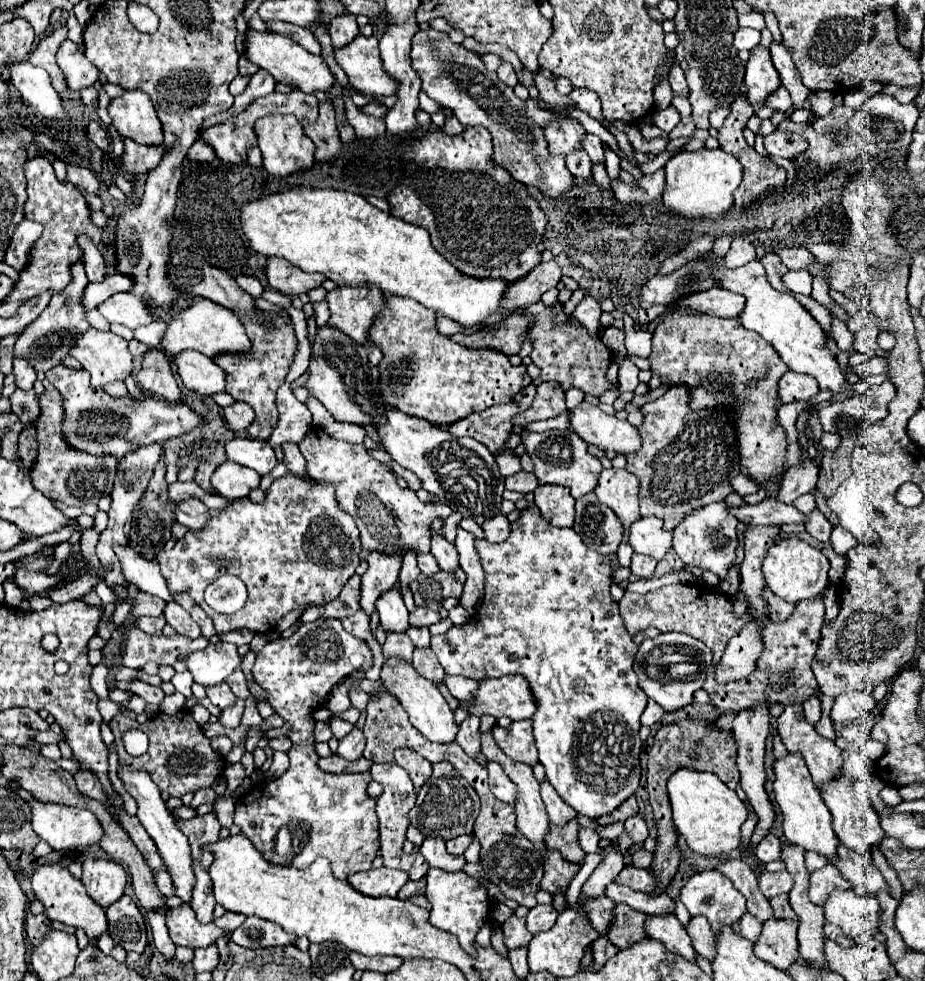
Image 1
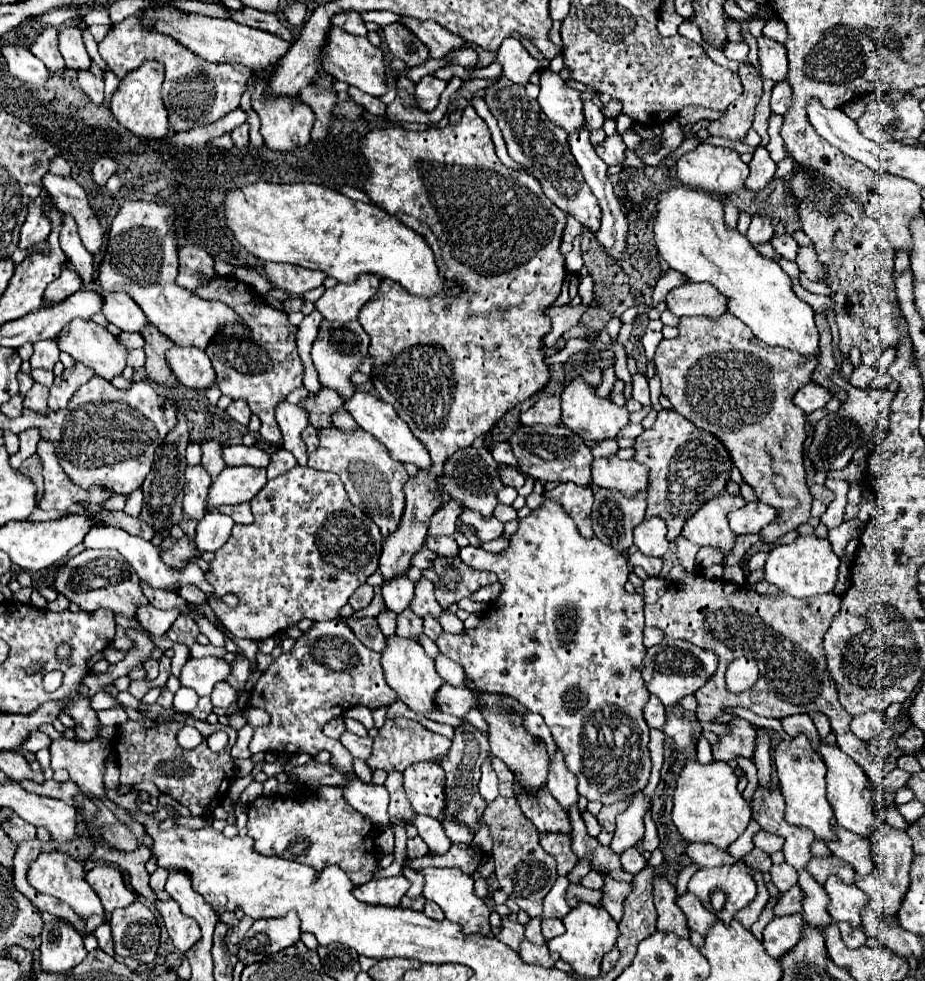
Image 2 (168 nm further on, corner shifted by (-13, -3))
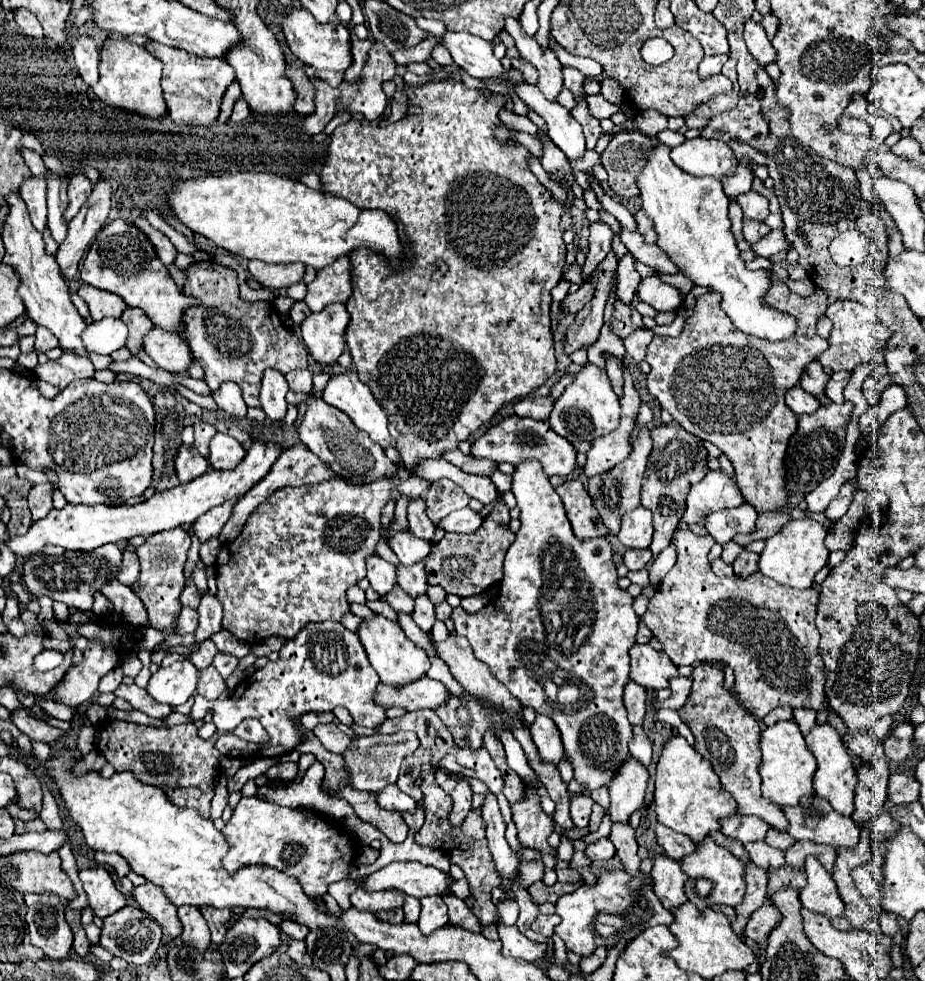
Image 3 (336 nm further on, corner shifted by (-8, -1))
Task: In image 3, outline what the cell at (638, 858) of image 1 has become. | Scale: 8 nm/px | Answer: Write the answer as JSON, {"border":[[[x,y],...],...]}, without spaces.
{"border":[[[603,837],[595,843],[589,843],[585,847],[585,853],[591,861],[609,861],[615,855],[615,847],[611,845],[611,841],[607,837]]]}

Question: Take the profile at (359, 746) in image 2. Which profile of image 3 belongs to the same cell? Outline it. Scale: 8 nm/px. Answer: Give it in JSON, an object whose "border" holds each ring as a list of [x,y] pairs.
{"border":[[[329,723],[329,725],[317,725],[313,729],[313,733],[321,741],[321,745],[327,751],[331,751],[331,753],[343,753],[349,747],[349,743],[351,743],[351,737],[345,735],[345,733],[341,733],[337,729],[337,725],[333,725],[333,723]]]}

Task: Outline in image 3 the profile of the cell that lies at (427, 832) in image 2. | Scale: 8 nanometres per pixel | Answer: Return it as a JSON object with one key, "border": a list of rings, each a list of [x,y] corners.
{"border":[[[387,785],[387,789],[381,789],[379,793],[375,793],[375,801],[379,803],[379,807],[391,809],[391,811],[413,811],[417,807],[417,803],[405,795],[397,785]]]}

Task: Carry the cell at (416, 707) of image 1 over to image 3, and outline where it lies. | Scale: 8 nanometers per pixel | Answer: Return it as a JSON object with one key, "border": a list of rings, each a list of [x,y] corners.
{"border":[[[373,615],[371,619],[363,619],[359,629],[357,629],[357,637],[361,641],[361,645],[367,651],[367,657],[371,661],[371,667],[377,671],[381,683],[387,685],[407,685],[413,683],[421,677],[425,677],[427,669],[429,669],[429,657],[427,653],[423,653],[423,649],[419,649],[399,627],[397,621],[391,621],[383,615]]]}

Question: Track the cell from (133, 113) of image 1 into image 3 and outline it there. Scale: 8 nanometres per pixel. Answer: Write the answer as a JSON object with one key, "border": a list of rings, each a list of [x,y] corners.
{"border":[[[105,39],[99,53],[101,53],[99,81],[93,85],[93,91],[103,103],[121,107],[121,109],[127,109],[131,113],[139,113],[151,119],[157,119],[167,111],[163,91],[161,91],[163,63],[155,59],[145,47],[125,41],[125,39],[123,41]]]}

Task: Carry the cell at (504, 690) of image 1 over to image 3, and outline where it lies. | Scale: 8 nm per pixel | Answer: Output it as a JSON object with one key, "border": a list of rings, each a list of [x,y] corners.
{"border":[[[423,677],[419,681],[413,681],[411,685],[405,685],[405,689],[391,689],[391,685],[379,683],[375,689],[375,703],[383,705],[383,709],[389,707],[401,707],[405,711],[417,711],[417,709],[437,709],[445,703],[449,691],[441,681]]]}

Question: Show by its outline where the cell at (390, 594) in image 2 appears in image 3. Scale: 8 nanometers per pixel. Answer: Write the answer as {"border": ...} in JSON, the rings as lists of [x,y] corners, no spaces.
{"border":[[[371,555],[371,557],[367,557],[367,579],[371,581],[371,587],[379,595],[387,595],[391,591],[391,587],[397,583],[395,565],[387,563],[385,559],[381,559],[377,555]]]}

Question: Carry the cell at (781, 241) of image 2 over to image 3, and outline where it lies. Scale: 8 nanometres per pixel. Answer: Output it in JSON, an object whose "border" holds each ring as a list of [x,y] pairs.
{"border":[[[743,217],[743,237],[749,245],[757,243],[767,233],[769,233],[769,227],[763,221],[751,221],[751,219]]]}

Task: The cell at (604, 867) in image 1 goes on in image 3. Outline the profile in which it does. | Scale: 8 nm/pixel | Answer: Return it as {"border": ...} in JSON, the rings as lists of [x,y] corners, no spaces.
{"border":[[[627,757],[627,761],[623,761],[623,765],[617,769],[615,777],[609,783],[611,821],[629,821],[629,815],[635,809],[643,807],[647,781],[649,773],[643,763],[635,757]]]}

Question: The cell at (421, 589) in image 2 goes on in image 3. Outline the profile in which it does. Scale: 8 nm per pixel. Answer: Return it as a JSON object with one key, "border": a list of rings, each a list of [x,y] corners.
{"border":[[[423,561],[415,563],[415,565],[397,565],[397,583],[399,587],[411,595],[411,597],[417,597],[421,593],[427,591],[427,577],[425,577],[425,571],[423,571]]]}

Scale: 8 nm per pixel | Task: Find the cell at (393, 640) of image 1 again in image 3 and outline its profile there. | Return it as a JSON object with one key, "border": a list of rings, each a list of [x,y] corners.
{"border":[[[395,585],[395,589],[391,589],[391,593],[387,593],[385,601],[395,611],[403,611],[403,613],[411,613],[413,611],[413,599],[407,597],[407,593],[403,593],[403,589],[399,589],[397,585]]]}

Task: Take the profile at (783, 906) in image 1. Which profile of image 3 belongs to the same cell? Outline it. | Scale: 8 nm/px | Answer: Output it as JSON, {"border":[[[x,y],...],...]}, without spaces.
{"border":[[[783,865],[779,869],[769,869],[767,871],[769,875],[769,897],[783,885],[789,885],[793,889],[803,889],[803,883],[805,883],[805,873],[803,869],[791,869],[789,865]]]}

